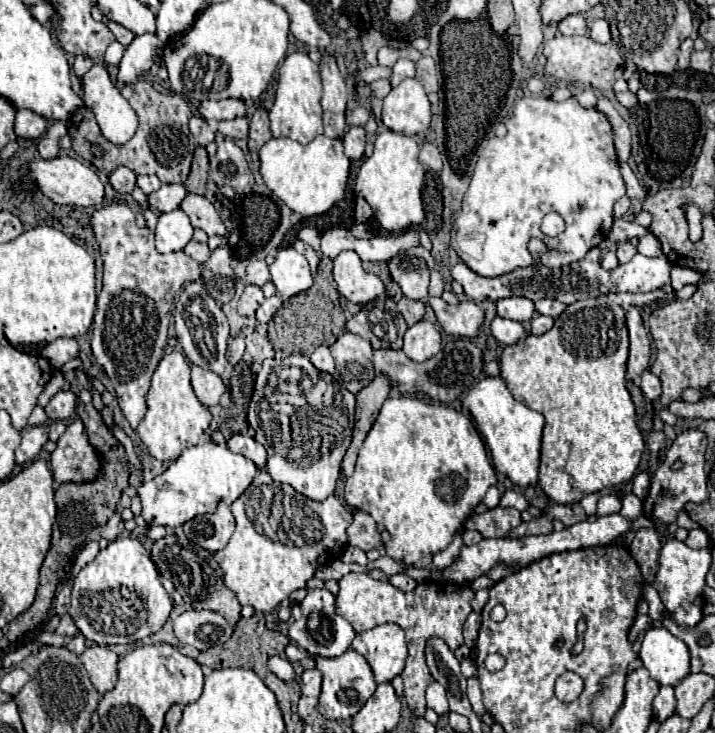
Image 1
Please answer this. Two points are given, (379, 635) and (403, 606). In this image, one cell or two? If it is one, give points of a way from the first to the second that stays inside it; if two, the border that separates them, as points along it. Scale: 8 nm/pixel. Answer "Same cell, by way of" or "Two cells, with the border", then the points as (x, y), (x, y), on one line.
Two cells, with the border (357, 633), (361, 634), (380, 624), (394, 623), (401, 626), (405, 632), (408, 649), (406, 667), (401, 675)

